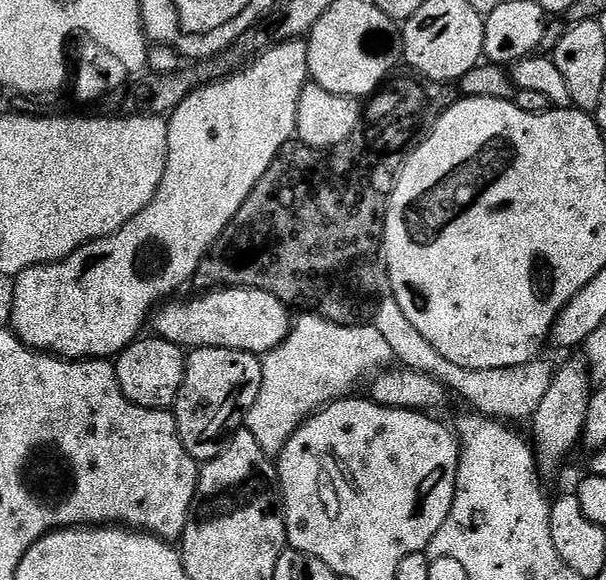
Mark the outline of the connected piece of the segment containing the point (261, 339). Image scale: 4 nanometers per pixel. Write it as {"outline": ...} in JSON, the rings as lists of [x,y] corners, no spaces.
{"outline":[[[224,286],[219,290],[221,292],[208,292],[193,300],[173,299],[165,303],[151,317],[150,328],[152,324],[156,331],[153,333],[159,339],[185,350],[229,348],[239,352],[267,354],[277,351],[283,345],[280,343],[288,336],[289,305],[274,298],[274,294],[257,288]]]}

